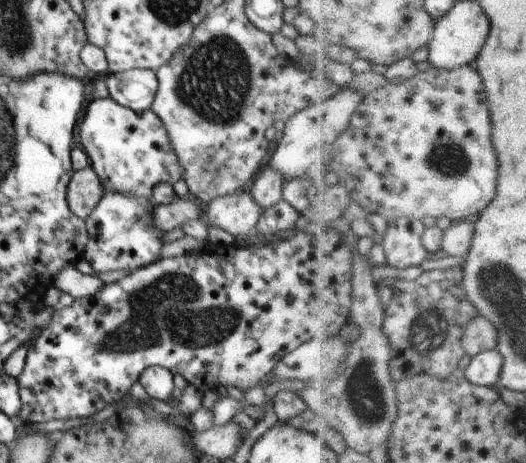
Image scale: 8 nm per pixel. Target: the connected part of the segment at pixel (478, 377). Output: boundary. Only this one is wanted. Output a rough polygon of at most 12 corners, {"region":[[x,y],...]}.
{"region":[[495,348],[465,369],[471,383],[500,385],[506,357]]}

